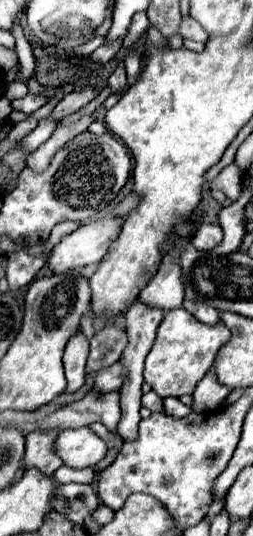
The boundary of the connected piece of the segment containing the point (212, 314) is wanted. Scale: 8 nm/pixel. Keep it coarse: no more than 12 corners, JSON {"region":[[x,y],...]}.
{"region":[[183,302],[183,308],[205,324],[221,322],[219,310],[205,302]]}

